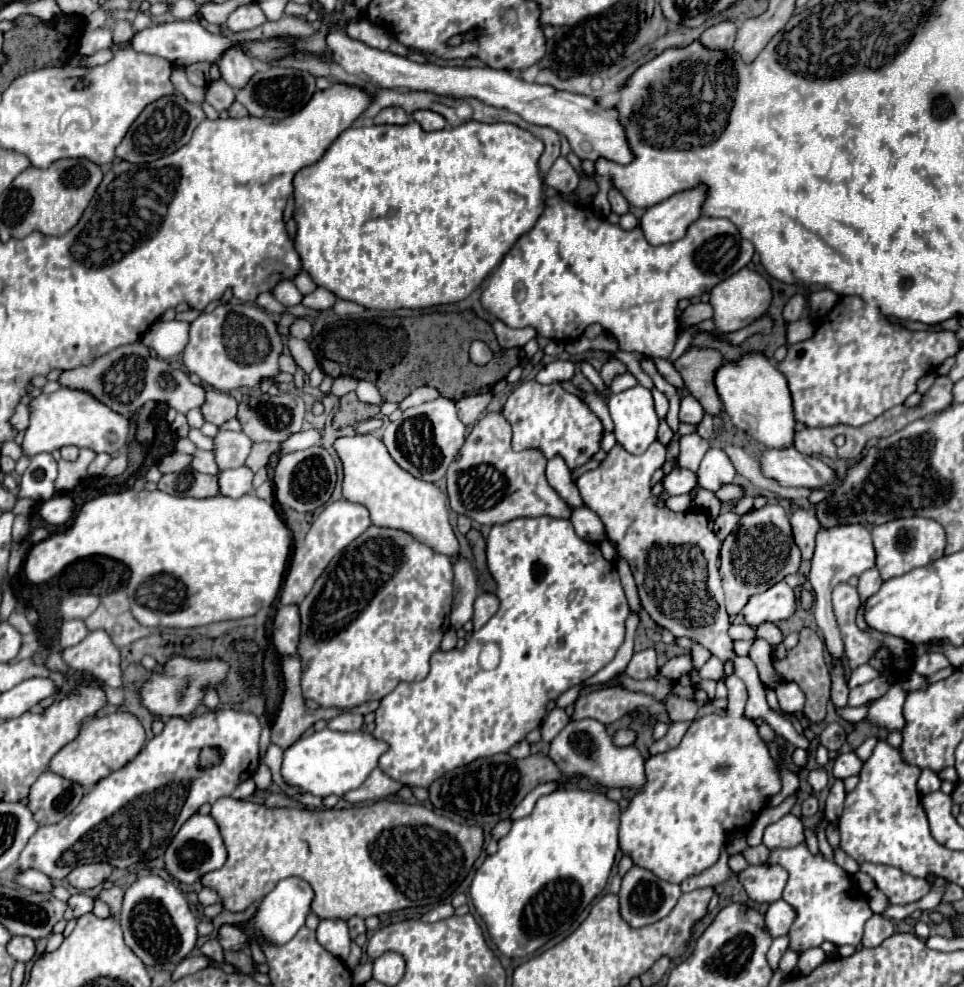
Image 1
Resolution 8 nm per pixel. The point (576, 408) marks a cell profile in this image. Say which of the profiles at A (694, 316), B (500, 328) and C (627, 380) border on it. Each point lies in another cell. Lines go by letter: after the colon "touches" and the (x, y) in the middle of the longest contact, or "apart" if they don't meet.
A: apart
B: apart
C: apart

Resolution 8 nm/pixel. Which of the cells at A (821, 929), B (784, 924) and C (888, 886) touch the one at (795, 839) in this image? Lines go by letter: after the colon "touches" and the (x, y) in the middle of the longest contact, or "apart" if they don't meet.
A: touches (789, 847)
B: apart
C: apart

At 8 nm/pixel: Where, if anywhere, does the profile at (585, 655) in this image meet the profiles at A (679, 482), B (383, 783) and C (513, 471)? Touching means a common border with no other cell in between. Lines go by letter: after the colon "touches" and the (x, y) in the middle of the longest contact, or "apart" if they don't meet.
A: apart
B: touches (389, 776)
C: touches (529, 516)

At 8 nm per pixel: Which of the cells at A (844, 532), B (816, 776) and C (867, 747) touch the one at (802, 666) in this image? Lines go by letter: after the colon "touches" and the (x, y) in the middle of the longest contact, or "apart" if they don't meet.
A: touches (830, 683)
B: apart
C: apart

